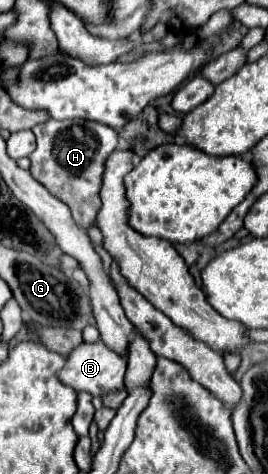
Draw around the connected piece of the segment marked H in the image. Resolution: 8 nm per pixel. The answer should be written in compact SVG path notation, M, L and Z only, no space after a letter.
M50 120L32 128L36 136L36 150L30 154L30 172L68 208L80 228L96 226L96 212L100 210L100 184L104 162L118 148L118 134L114 128L92 120Z

